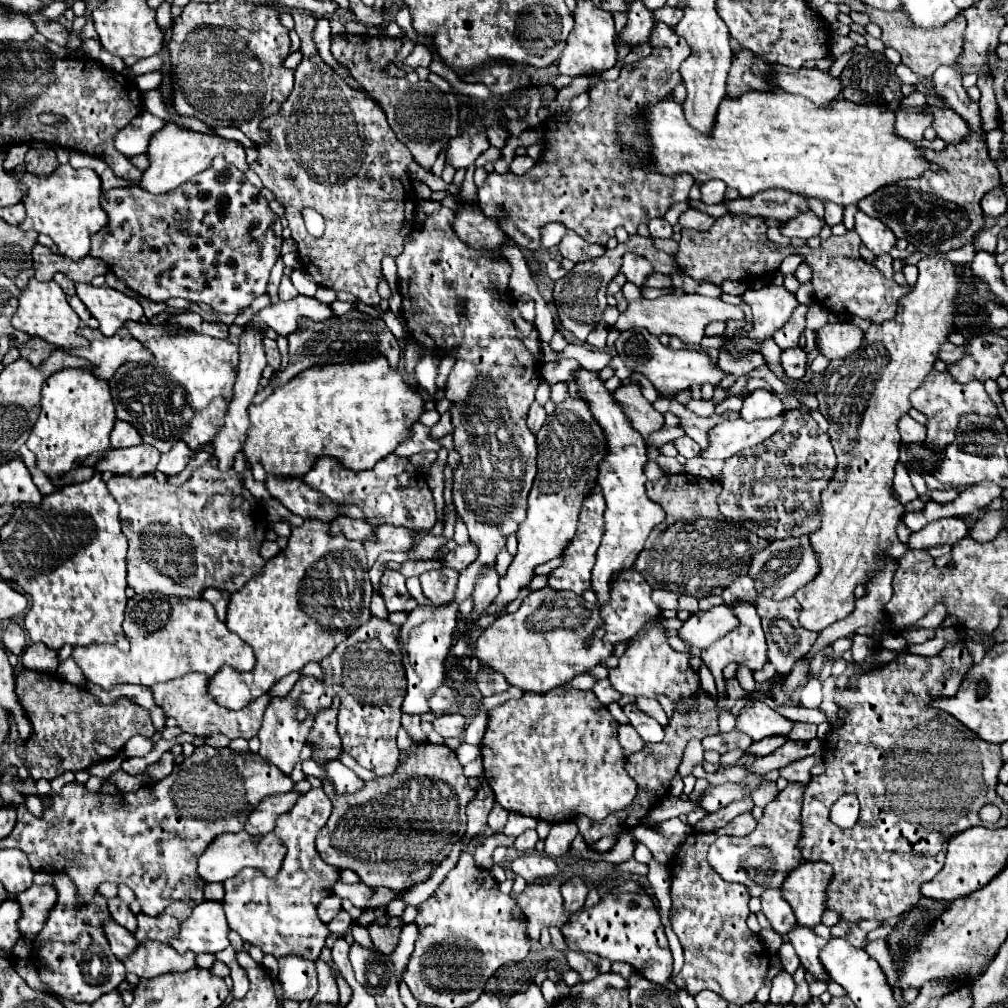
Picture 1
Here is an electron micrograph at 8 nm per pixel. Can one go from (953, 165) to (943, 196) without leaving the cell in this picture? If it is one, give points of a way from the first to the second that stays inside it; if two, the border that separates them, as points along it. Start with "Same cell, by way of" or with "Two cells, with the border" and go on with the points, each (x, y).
Same cell, by way of (945, 194)

